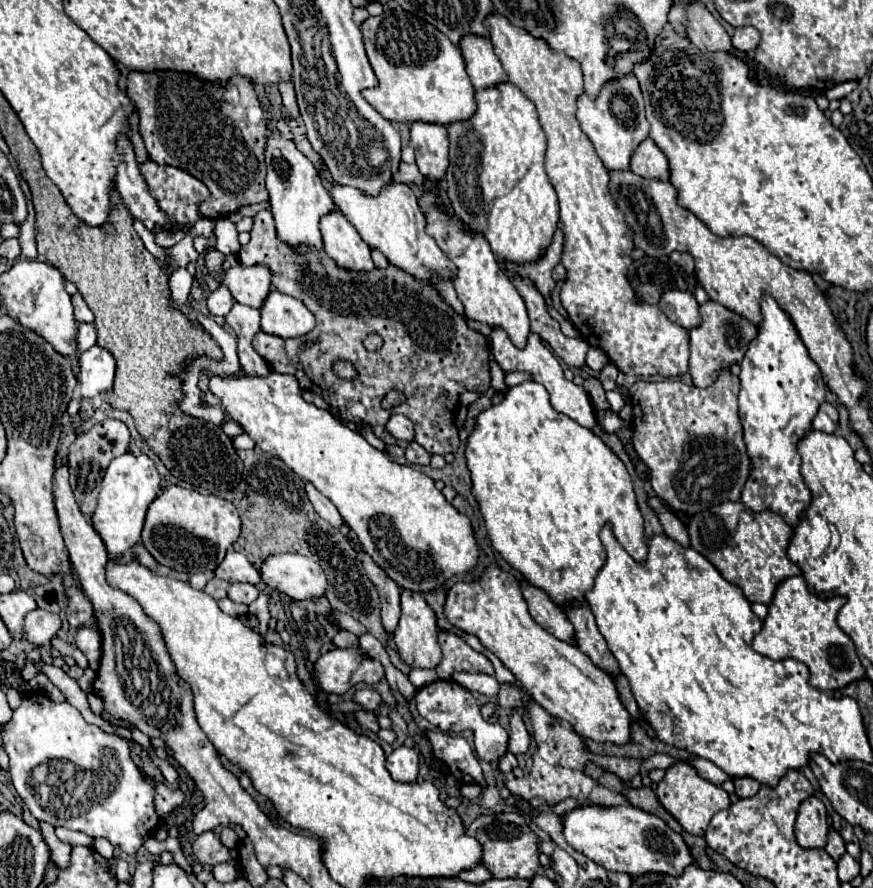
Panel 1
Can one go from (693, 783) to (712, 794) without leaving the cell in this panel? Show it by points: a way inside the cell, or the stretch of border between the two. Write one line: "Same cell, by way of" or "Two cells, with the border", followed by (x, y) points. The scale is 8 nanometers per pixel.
Same cell, by way of (703, 786)

